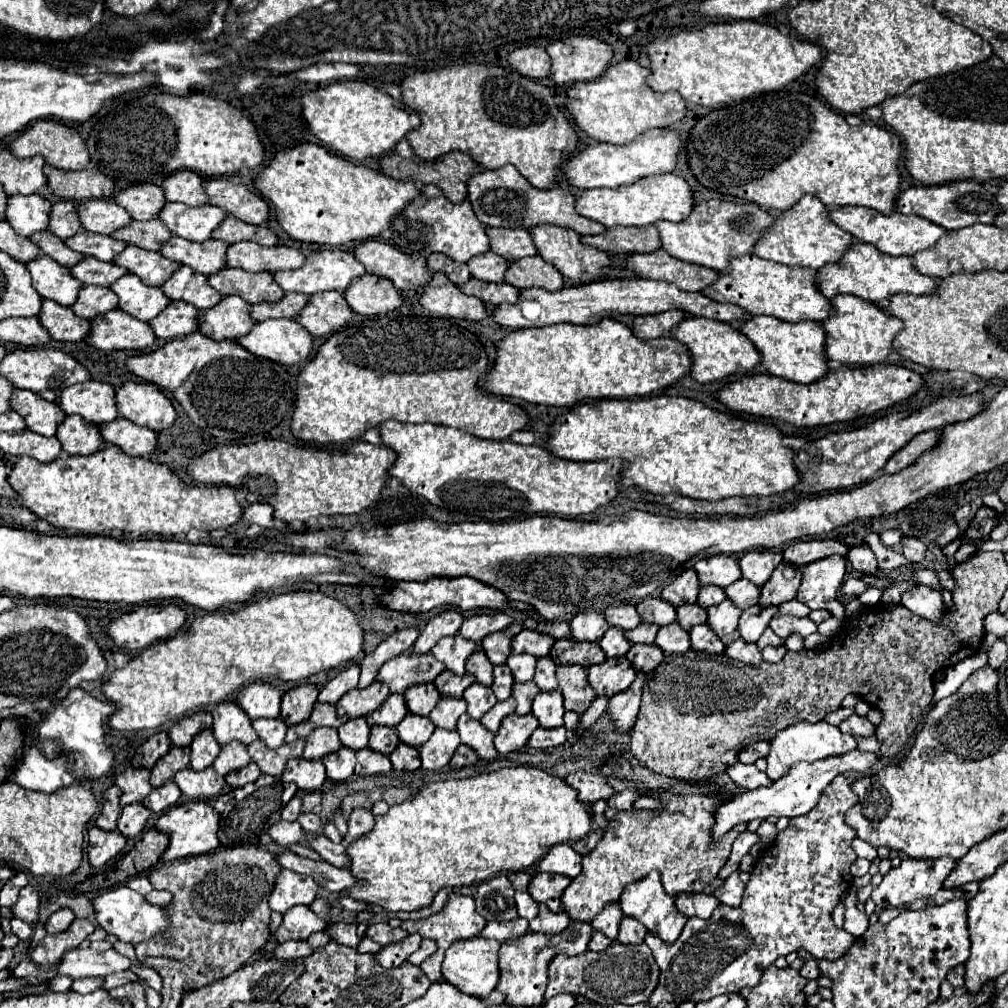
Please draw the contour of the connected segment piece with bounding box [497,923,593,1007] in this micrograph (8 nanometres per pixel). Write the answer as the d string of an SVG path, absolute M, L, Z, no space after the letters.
M571 923L563 933L559 935L545 935L545 933L533 933L527 931L523 937L505 941L499 947L499 983L497 991L505 993L507 1005L519 1005L519 1007L533 1007L541 1005L545 987L547 987L547 965L551 959L559 953L577 955L587 949L589 937L593 935L593 927L589 923Z

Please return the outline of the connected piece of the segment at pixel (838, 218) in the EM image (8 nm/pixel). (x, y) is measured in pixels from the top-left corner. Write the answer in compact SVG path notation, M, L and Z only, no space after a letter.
M841 207L841 209L829 209L829 219L841 227L843 231L851 233L855 239L863 243L875 245L881 253L887 255L913 255L921 249L929 249L935 245L939 237L945 235L945 229L939 225L933 225L931 221L925 221L923 217L913 217L913 215L901 215L901 213L891 213L883 215L873 209L865 207Z

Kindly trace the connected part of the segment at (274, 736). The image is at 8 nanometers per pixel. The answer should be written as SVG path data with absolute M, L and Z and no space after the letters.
M275 717L275 719L261 719L261 721L253 721L253 729L257 731L259 739L265 741L269 747L281 747L283 741L285 741L285 733L287 733L287 727L285 723Z

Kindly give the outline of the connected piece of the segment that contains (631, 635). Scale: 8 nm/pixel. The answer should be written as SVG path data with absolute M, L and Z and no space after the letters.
M641 621L641 623L637 625L637 629L625 631L625 639L631 641L631 643L653 643L657 631L659 631L659 627L657 627L655 623L645 623L645 621Z

